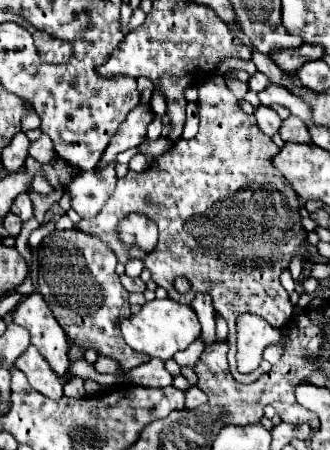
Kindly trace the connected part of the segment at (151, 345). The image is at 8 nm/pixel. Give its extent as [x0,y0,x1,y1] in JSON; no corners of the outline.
[120,297,200,361]

